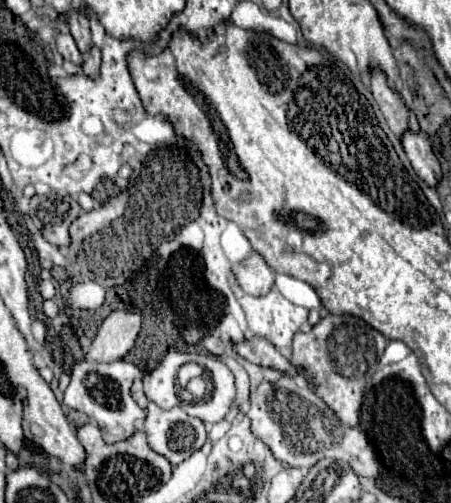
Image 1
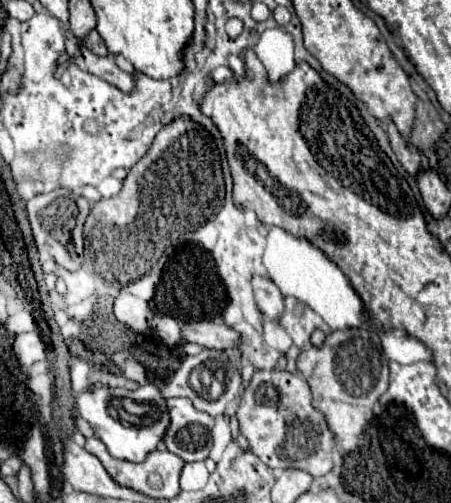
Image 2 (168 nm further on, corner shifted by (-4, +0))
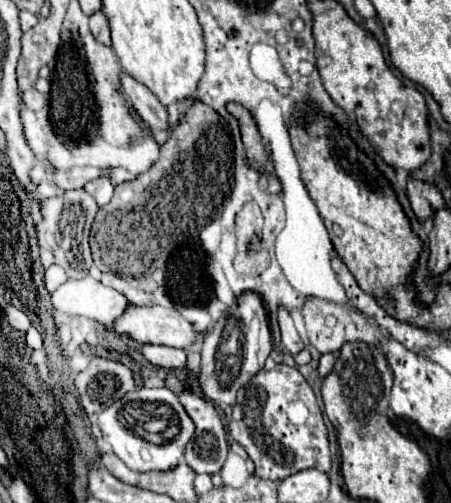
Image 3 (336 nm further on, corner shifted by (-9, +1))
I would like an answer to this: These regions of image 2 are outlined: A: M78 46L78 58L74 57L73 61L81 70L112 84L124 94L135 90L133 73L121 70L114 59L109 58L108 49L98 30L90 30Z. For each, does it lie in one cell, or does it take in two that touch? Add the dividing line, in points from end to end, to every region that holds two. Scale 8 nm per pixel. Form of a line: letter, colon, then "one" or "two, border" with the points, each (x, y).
A: two, border (81, 43), (97, 55), (108, 55)

